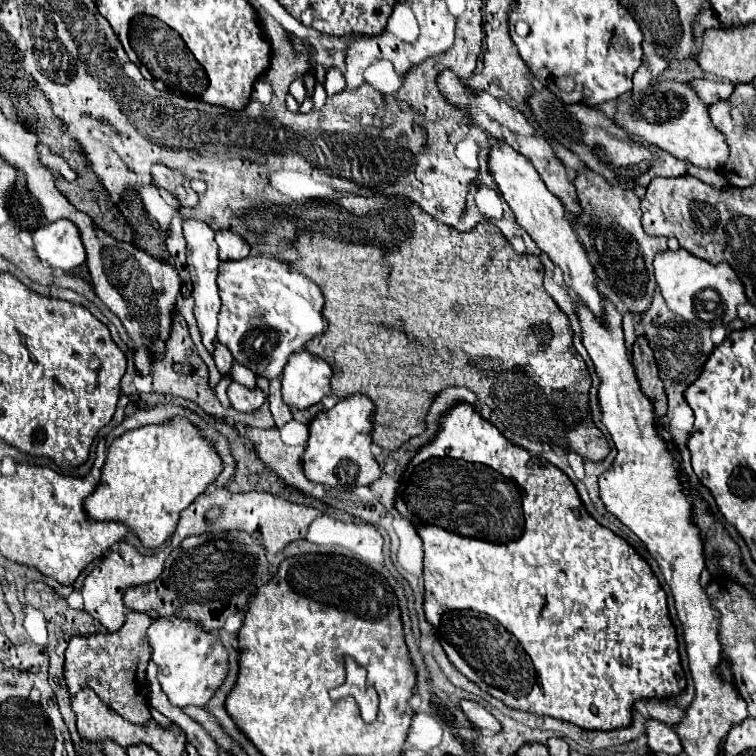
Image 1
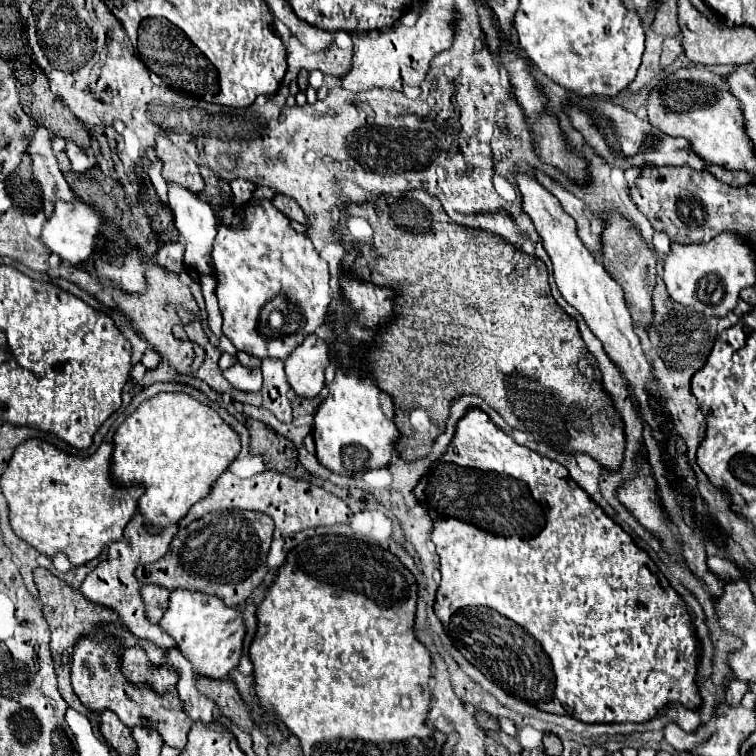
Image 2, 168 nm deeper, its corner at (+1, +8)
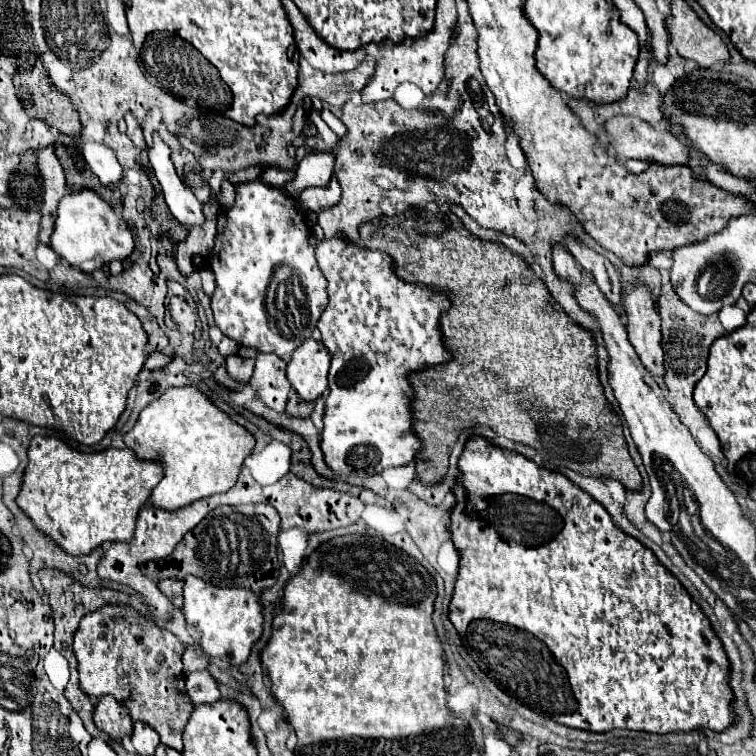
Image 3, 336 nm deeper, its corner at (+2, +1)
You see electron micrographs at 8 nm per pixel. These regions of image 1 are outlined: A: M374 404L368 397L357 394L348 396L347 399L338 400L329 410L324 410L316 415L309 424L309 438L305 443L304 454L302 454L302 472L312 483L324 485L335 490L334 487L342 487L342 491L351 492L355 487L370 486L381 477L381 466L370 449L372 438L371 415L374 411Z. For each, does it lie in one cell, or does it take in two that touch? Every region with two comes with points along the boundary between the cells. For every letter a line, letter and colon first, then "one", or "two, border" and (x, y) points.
A: one

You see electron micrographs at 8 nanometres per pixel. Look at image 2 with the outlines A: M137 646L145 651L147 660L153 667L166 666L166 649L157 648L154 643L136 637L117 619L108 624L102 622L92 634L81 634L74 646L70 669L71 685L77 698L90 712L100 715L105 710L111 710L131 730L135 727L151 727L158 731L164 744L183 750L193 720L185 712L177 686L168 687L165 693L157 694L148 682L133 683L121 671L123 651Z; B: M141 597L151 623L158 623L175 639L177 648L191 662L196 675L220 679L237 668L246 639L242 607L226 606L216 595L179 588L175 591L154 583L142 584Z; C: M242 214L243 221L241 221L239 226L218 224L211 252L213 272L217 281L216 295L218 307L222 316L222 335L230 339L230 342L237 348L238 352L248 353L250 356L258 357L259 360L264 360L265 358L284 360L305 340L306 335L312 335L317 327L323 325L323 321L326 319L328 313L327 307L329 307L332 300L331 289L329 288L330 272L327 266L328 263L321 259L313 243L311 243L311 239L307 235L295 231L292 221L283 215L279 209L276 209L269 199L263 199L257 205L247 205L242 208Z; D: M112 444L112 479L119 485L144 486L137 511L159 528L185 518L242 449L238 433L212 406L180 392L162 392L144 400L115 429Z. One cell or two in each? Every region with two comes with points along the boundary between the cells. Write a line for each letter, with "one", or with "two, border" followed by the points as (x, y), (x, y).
A: one
B: two, border (172, 592), (169, 595), (168, 606), (158, 622)
C: one
D: one

